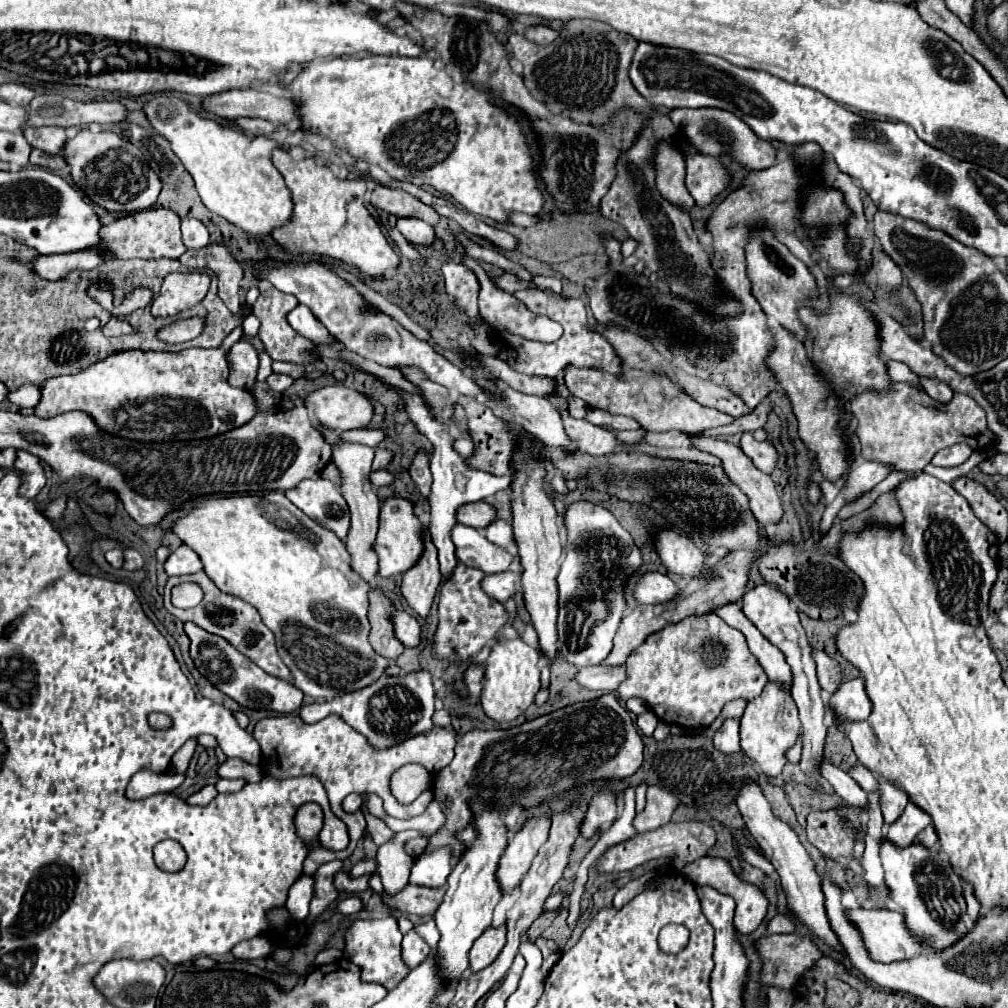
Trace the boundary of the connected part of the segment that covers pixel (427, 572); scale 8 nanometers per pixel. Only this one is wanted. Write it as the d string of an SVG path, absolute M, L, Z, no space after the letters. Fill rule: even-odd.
M427 537L427 553L423 559L419 559L419 565L415 565L411 571L403 575L401 595L407 601L407 605L415 611L415 615L425 619L433 605L437 587L439 587L437 551Z

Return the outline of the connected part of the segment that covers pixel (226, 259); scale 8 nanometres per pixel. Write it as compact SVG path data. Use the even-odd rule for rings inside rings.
M207 245L203 249L187 249L179 263L185 267L207 267L213 269L219 279L219 299L229 307L229 311L239 311L241 301L237 289L243 279L243 267L223 245Z

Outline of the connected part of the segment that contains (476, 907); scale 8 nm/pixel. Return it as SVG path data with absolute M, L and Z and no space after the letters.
M473 801L475 821L473 827L479 831L479 837L467 845L467 851L453 867L447 879L447 891L443 903L435 911L435 923L441 933L441 939L435 947L435 963L443 983L451 987L459 981L461 973L469 969L469 949L473 941L491 925L493 909L501 899L501 889L495 879L499 857L507 845L507 829L501 821L501 811L483 805L483 801Z

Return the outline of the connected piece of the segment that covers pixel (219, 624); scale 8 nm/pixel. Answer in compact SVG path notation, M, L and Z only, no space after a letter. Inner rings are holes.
M203 571L193 573L193 575L171 577L171 579L167 581L167 585L165 585L165 595L163 595L163 599L165 599L165 609L167 609L169 613L173 613L175 617L179 617L183 623L191 621L191 623L199 625L201 629L211 631L213 635L219 635L219 637L227 639L237 651L241 651L243 655L247 655L255 665L259 665L259 667L261 667L263 671L267 671L269 675L275 675L275 677L285 679L285 681L293 681L293 679L291 679L291 673L287 671L287 667L285 667L283 661L279 659L277 649L275 649L275 639L273 639L271 631L269 631L269 629L263 625L263 621L259 619L259 613L257 613L249 603L243 603L241 599L219 591L219 589L211 583L211 579L207 579L207 575L205 575ZM183 581L199 583L201 589L203 589L203 601L201 601L197 607L185 609L185 611L183 611L183 609L175 609L175 607L171 605L171 597L169 597L169 595L171 595L171 589L173 589L177 583L183 583Z

